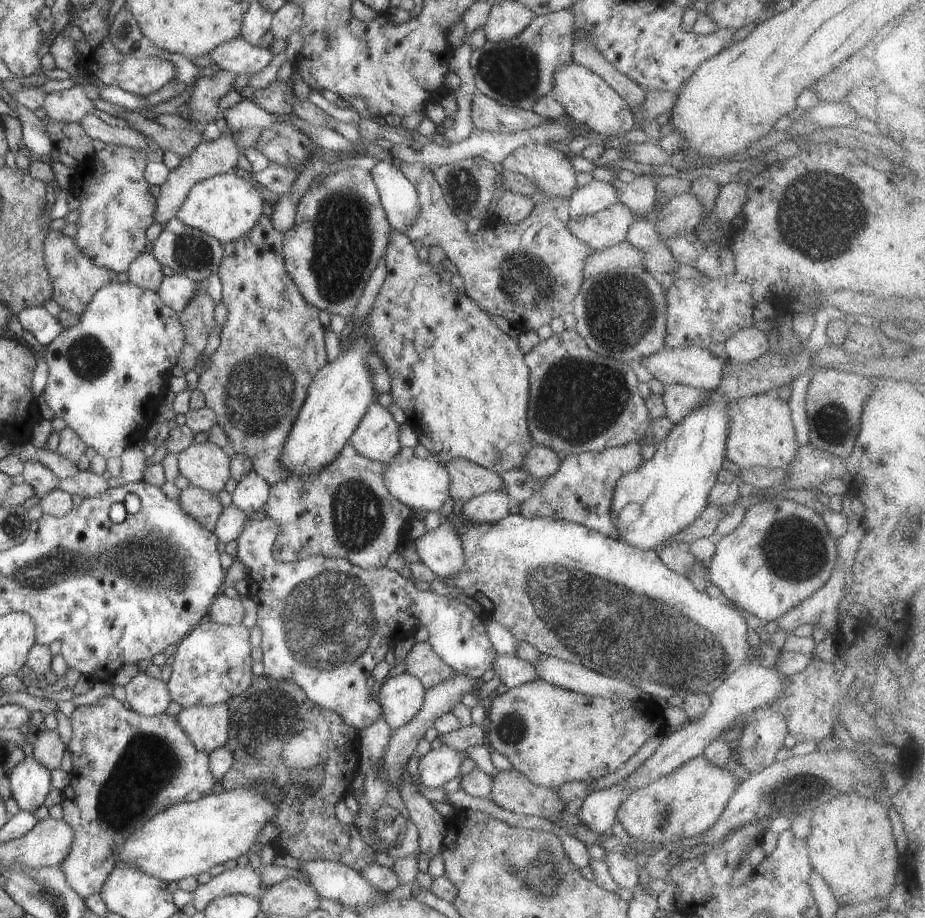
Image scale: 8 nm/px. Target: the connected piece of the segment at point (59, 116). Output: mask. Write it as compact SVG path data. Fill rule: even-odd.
M73 85L69 89L47 93L42 106L46 112L45 117L51 117L58 123L77 123L84 114L93 113L95 110L94 102L87 98L81 85Z

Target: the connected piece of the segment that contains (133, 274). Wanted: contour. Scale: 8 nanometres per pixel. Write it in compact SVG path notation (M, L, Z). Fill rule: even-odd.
M151 253L136 256L126 268L128 281L139 288L156 292L159 281L163 278L161 264Z

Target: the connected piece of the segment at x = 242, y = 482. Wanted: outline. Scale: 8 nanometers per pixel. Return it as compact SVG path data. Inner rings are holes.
M249 471L242 476L232 491L232 503L246 516L251 512L261 510L268 497L270 485L262 479L255 471Z

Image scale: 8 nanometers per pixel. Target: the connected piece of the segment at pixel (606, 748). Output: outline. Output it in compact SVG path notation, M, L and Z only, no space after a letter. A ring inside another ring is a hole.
M539 677L508 688L503 694L487 700L484 736L489 746L508 758L513 769L538 787L556 789L569 781L593 781L619 768L651 736L667 727L662 708L655 700L625 700L582 695L553 686Z

